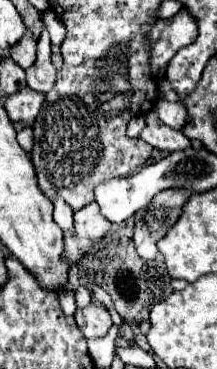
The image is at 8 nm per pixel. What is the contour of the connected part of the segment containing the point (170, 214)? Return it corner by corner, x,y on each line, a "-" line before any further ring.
168,189
158,193
148,209
140,209
136,213
134,225
134,245
142,259
154,259
158,255
156,241
168,233
168,229
180,217
182,205
188,201
190,193
180,189

